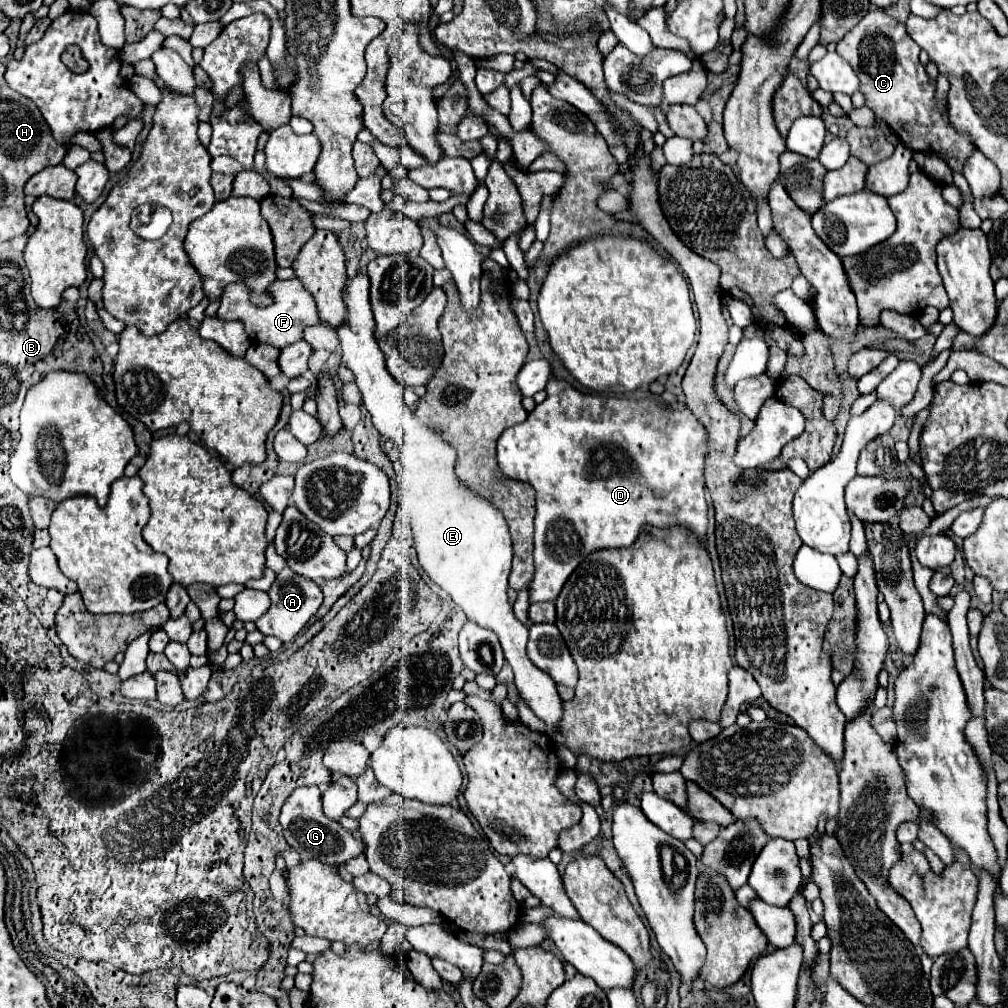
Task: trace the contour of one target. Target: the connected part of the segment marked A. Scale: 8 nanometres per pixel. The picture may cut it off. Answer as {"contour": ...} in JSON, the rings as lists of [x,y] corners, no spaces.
{"contour":[[[284,567],[280,571],[280,575],[276,575],[276,581],[272,583],[268,595],[272,599],[272,605],[256,621],[256,625],[258,625],[258,629],[264,635],[274,635],[274,637],[282,639],[284,643],[292,641],[300,633],[300,629],[310,621],[310,617],[318,611],[318,607],[322,605],[322,591],[320,591],[320,587],[314,581],[294,573],[290,567]]]}

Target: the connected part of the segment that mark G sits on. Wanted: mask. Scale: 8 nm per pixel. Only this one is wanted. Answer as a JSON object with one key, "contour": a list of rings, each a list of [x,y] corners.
{"contour":[[[298,787],[292,791],[280,813],[280,825],[284,829],[286,843],[300,853],[302,859],[320,859],[330,865],[342,865],[352,857],[364,853],[362,839],[356,839],[338,821],[332,821],[322,811],[322,795],[318,787]]]}

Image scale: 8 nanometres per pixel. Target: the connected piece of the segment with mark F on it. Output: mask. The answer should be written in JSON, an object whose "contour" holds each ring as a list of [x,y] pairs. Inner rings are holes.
{"contour":[[[276,279],[270,283],[270,287],[266,291],[270,293],[272,303],[266,307],[258,307],[250,301],[250,289],[244,281],[230,283],[230,285],[226,285],[226,289],[222,293],[222,305],[216,315],[226,321],[240,321],[246,327],[246,333],[252,341],[274,345],[278,349],[284,349],[284,347],[300,341],[306,327],[318,325],[320,317],[318,317],[316,301],[312,301],[312,295],[300,285],[298,279],[288,279],[288,281]]]}

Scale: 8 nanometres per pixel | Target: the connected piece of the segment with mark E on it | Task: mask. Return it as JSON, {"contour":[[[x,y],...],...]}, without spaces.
{"contour":[[[356,275],[352,283],[344,287],[344,303],[348,319],[340,327],[340,351],[342,365],[354,371],[356,385],[362,391],[362,401],[372,415],[374,427],[382,437],[394,441],[400,451],[402,469],[400,495],[408,503],[410,527],[418,551],[420,567],[426,575],[440,585],[456,605],[468,615],[468,619],[492,629],[506,653],[506,661],[514,669],[516,687],[530,709],[546,721],[546,735],[554,737],[554,729],[562,717],[562,699],[558,697],[556,683],[548,673],[540,671],[526,655],[528,629],[522,625],[508,603],[508,575],[512,563],[512,541],[504,515],[484,497],[474,493],[454,473],[456,449],[440,437],[440,433],[420,423],[408,405],[402,401],[402,385],[388,373],[384,353],[374,337],[374,317],[370,309],[370,281],[364,275]]]}

